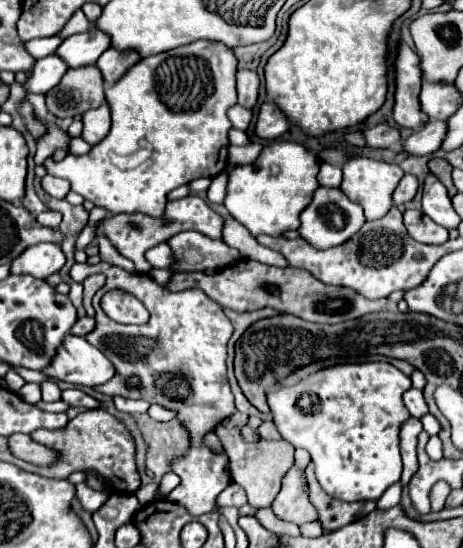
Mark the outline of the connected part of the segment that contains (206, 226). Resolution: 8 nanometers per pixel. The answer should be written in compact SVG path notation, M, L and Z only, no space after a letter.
M188 195L184 199L170 201L166 205L166 213L162 217L146 217L146 213L110 215L98 223L96 233L106 235L108 241L118 249L118 253L122 253L124 257L134 261L138 273L150 273L150 265L144 259L146 249L152 249L158 243L166 243L170 237L174 237L182 231L198 231L212 239L222 239L222 225L224 225L224 219L212 207L208 207L208 203L204 199L200 199L198 195Z

